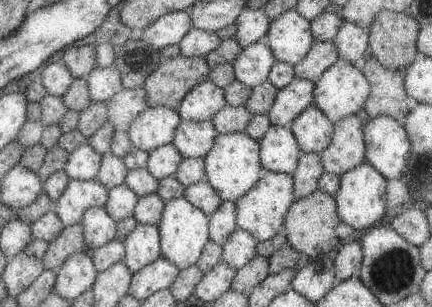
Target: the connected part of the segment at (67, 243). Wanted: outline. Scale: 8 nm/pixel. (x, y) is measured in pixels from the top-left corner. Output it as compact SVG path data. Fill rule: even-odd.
M80 223L64 227L56 238L48 242L41 256L45 269L56 270L71 254L84 250Z

